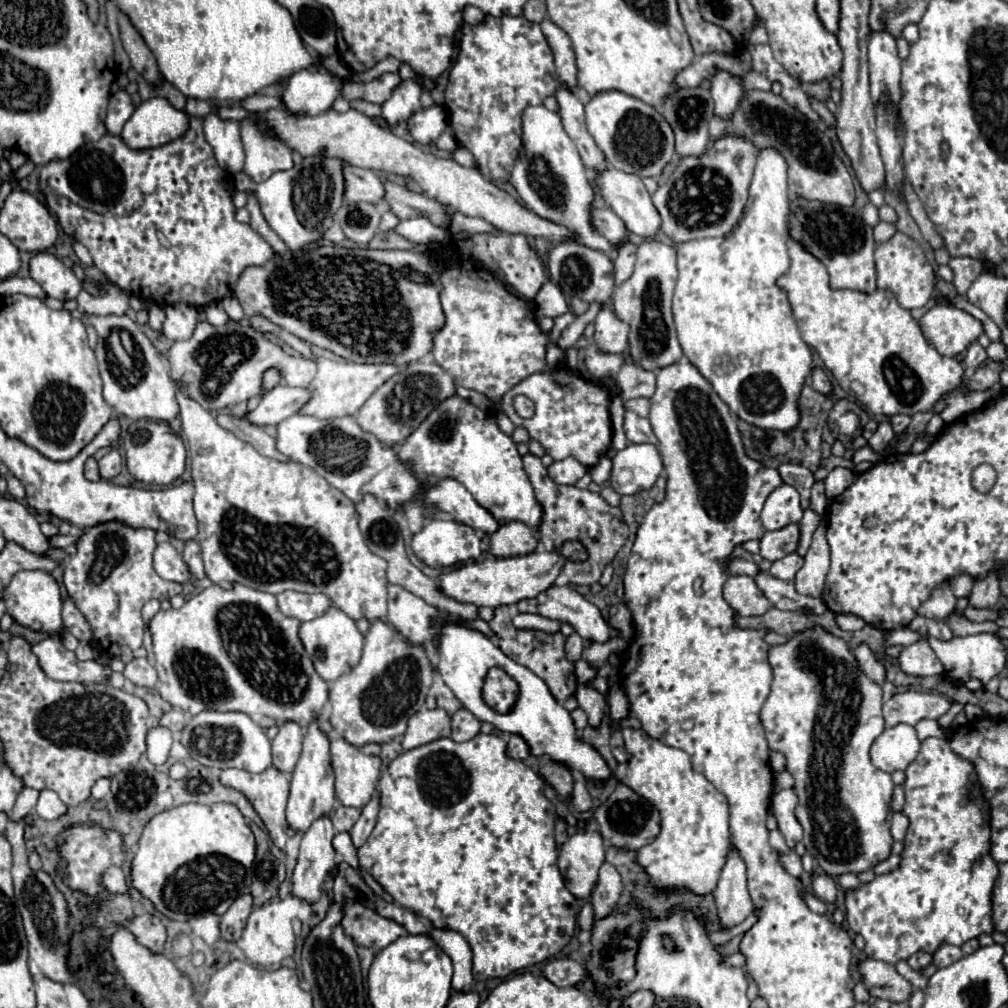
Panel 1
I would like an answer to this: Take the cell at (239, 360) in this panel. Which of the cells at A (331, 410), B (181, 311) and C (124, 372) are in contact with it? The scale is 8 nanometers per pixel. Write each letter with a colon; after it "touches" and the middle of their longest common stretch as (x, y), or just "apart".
A: touches (315, 374)
B: touches (188, 337)
C: touches (170, 375)

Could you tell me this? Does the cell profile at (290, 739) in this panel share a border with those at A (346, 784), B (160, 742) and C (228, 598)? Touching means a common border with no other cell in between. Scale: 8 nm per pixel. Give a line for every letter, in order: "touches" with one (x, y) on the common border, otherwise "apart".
A: apart
B: apart
C: touches (291, 721)

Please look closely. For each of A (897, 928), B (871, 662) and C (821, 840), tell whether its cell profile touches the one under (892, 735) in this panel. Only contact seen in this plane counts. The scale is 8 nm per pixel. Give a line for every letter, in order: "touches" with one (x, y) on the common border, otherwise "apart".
A: touches (915, 756)
B: apart
C: touches (870, 757)

